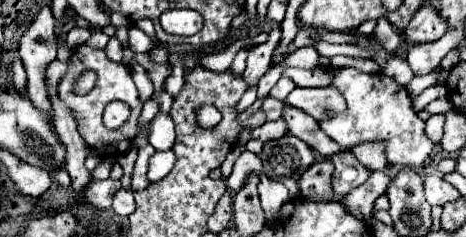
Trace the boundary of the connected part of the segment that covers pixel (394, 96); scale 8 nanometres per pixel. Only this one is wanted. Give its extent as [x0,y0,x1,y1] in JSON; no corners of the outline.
[320,68,436,168]

